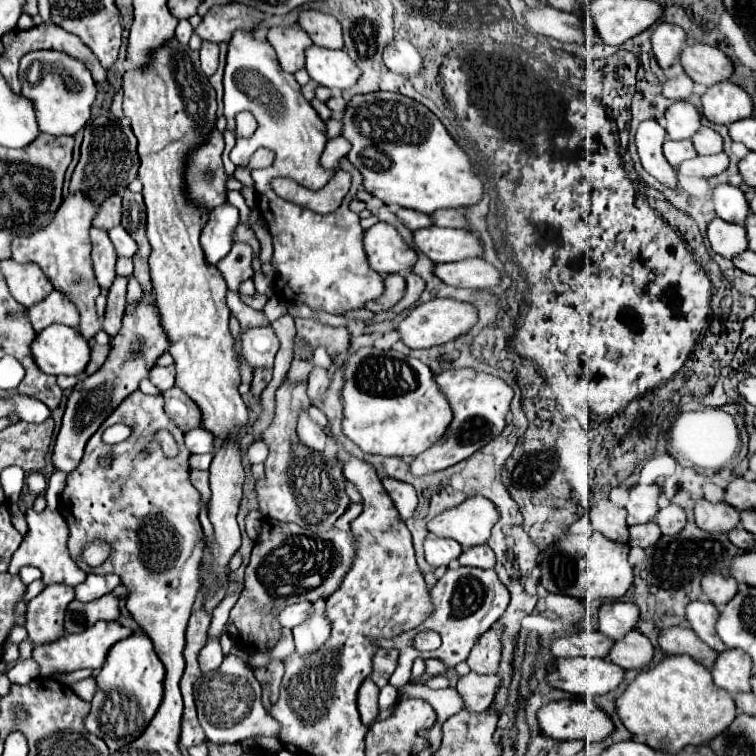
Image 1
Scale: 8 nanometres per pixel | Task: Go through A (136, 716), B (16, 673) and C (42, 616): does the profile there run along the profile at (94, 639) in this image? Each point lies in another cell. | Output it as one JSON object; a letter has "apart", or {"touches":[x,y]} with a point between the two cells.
{"A":{"touches":[113,645]},"B":{"touches":[38,664]},"C":{"touches":[51,642]}}

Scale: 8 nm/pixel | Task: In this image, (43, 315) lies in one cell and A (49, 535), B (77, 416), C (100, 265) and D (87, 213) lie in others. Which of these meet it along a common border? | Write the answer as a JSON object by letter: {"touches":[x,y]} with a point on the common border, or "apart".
{"A":"apart","B":"apart","C":"apart","D":{"touches":[73,304]}}

